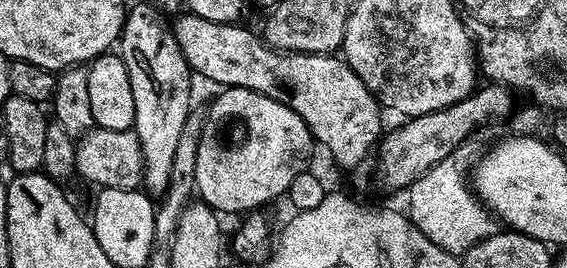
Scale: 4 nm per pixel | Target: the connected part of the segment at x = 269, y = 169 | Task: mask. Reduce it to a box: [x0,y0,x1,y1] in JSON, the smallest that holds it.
[196,88,314,213]

